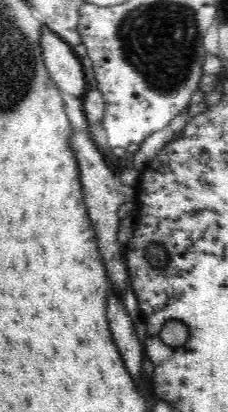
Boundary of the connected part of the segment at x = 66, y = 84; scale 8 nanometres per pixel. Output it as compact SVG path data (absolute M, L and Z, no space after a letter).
M48 30L42 31L40 47L44 53L44 63L62 94L81 98L86 91L86 76L72 46Z

